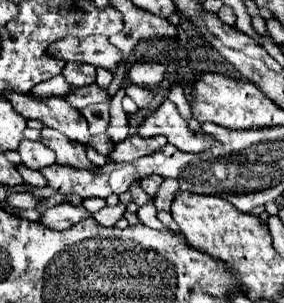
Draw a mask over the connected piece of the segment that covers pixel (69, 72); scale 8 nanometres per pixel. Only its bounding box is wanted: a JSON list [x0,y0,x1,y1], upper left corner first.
[62,63,96,87]

